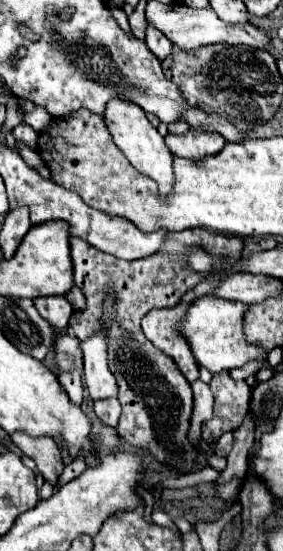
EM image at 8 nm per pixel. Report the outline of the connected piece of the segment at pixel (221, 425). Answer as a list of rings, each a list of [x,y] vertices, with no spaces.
[[[224,370],[214,374],[210,382],[214,394],[214,414],[202,424],[202,438],[206,442],[216,442],[224,432],[234,432],[244,422],[250,402],[250,386],[242,380],[232,380],[230,372]]]

